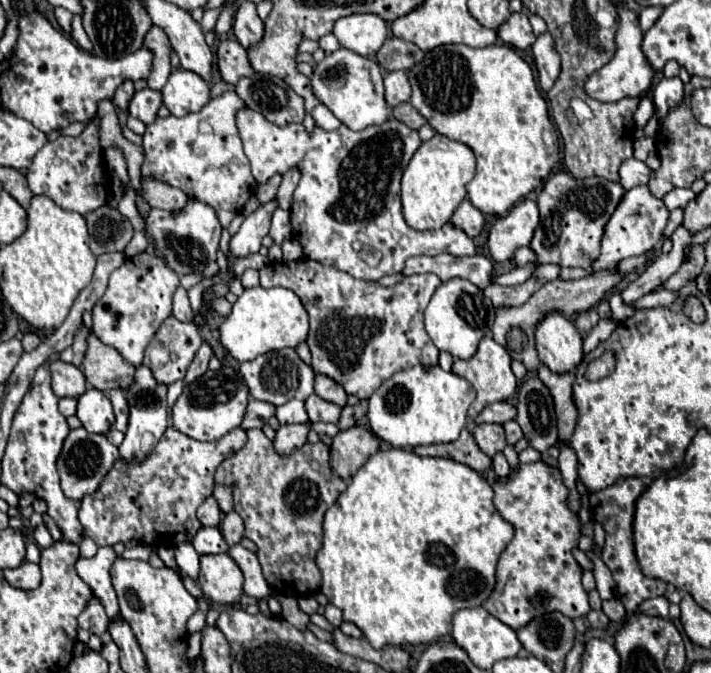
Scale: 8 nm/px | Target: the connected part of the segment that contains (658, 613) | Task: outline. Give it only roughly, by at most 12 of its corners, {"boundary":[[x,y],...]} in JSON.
{"boundary":[[665,597],[647,599],[637,613],[669,617],[669,601]]}

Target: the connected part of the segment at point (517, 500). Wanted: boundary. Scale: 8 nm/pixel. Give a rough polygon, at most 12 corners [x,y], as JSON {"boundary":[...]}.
{"boundary":[[557,465],[493,483],[515,527],[483,607],[515,631],[591,609],[581,519]]}

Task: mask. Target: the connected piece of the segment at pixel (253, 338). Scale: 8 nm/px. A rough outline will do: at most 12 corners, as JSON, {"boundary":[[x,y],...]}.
{"boundary":[[253,287],[219,341],[233,359],[297,347],[309,321],[293,291]]}

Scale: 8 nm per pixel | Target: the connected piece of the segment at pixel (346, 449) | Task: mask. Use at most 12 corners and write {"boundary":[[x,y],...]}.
{"boundary":[[363,427],[339,431],[331,471],[349,481],[379,437]]}

